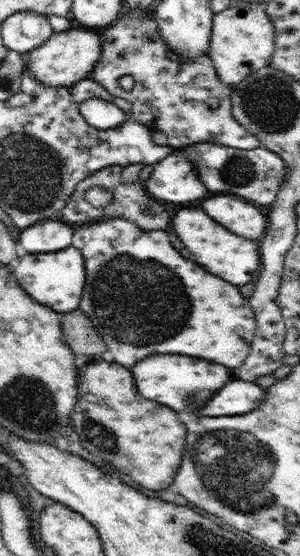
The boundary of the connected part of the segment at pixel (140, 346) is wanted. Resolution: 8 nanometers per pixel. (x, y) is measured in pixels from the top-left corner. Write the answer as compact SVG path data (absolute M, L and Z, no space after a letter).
M129 218L93 220L73 226L72 245L85 259L85 289L79 309L93 322L107 345L107 357L119 365L133 367L153 353L183 353L203 357L232 370L249 355L256 331L256 315L250 299L204 266L187 261L171 243L167 231L141 229Z

